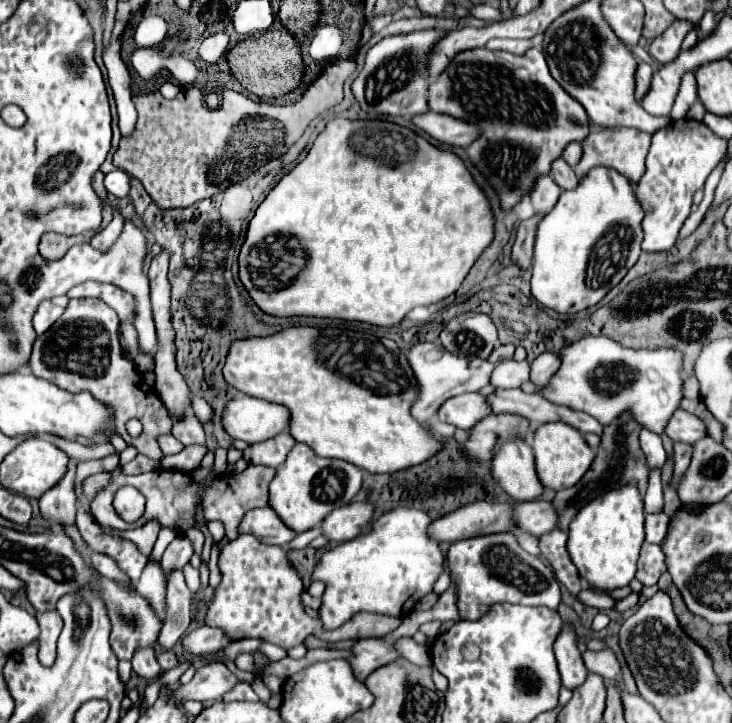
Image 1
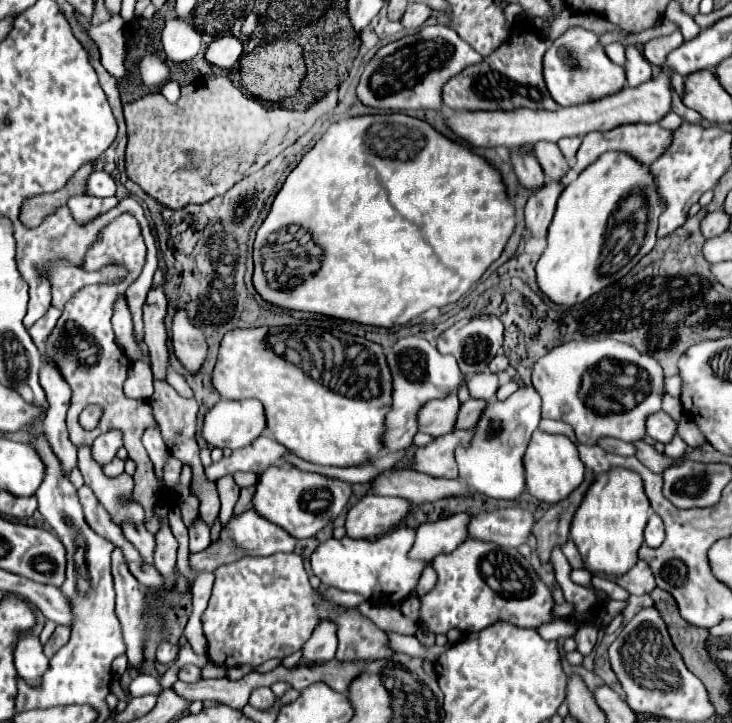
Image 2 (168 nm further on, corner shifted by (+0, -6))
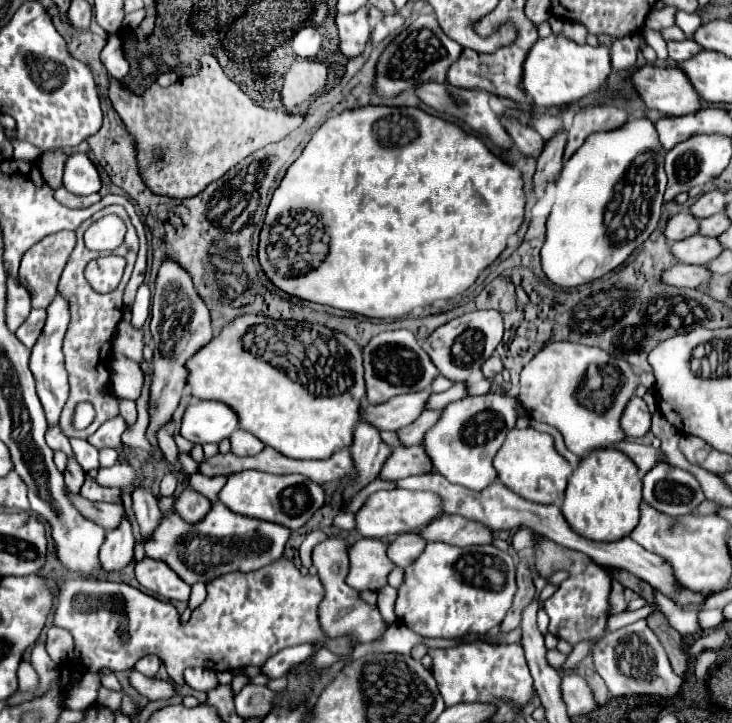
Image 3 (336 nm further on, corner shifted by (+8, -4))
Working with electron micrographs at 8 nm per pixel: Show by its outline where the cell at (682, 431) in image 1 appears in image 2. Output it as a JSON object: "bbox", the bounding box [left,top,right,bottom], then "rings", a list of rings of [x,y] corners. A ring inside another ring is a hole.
{"bbox":[647,412,677,444],"rings":[[[657,412],[657,414],[649,416],[649,424],[647,424],[649,438],[653,438],[655,442],[661,442],[661,444],[669,444],[669,440],[673,440],[675,434],[677,434],[677,422],[669,414]]]}

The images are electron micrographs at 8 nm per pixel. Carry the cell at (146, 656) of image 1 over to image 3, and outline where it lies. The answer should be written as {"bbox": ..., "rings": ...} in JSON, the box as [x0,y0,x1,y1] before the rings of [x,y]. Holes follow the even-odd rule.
{"bbox":[99,512,135,572],"rings":[[[125,512],[121,524],[113,530],[107,530],[105,542],[99,548],[99,560],[103,568],[107,572],[125,568],[133,560],[133,546],[135,546],[135,538],[133,538],[131,522]]]}

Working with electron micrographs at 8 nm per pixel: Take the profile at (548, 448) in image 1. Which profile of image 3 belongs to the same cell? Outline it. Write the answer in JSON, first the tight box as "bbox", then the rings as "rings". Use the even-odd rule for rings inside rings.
{"bbox":[493,428,573,506],"rings":[[[533,428],[509,430],[503,446],[493,458],[493,468],[497,470],[497,478],[521,498],[537,504],[557,504],[557,506],[561,506],[567,480],[573,474],[569,462],[557,454],[553,446],[553,438]]]}

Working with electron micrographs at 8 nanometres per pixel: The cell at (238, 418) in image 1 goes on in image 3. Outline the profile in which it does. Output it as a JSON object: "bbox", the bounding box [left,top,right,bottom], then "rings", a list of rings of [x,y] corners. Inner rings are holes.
{"bbox":[179,400,237,444],"rings":[[[195,400],[187,406],[179,434],[193,444],[221,442],[237,428],[237,416],[223,402]]]}

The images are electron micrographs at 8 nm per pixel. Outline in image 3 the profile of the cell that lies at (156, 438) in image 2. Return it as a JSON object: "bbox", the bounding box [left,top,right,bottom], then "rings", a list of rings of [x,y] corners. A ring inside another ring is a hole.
{"bbox":[119,400,137,426],"rings":[[[119,400],[119,414],[127,420],[127,424],[131,426],[137,420],[137,410],[135,410],[135,402],[131,400]]]}

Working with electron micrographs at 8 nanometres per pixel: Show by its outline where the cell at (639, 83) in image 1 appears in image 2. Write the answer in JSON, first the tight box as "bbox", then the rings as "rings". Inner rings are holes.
{"bbox":[625,46,651,88],"rings":[[[627,46],[625,72],[627,72],[627,86],[631,86],[631,88],[635,88],[651,78],[651,64],[645,60],[645,56],[641,54],[641,50],[637,46]]]}

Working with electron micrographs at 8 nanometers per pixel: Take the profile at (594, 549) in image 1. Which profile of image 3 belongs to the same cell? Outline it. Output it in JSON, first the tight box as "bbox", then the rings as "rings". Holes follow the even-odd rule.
{"bbox":[561,448,643,542],"rings":[[[615,448],[593,450],[589,456],[581,458],[577,470],[571,474],[561,510],[577,534],[589,540],[613,542],[629,536],[629,532],[637,526],[641,488],[643,484],[637,474],[637,466],[633,466],[629,456]]]}

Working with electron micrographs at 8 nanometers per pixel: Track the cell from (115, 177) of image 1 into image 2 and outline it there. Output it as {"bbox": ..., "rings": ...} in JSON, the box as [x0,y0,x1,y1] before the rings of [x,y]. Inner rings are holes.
{"bbox":[87,170,117,198],"rings":[[[95,170],[87,180],[87,194],[91,194],[91,196],[107,198],[107,196],[115,196],[115,190],[117,190],[117,184],[107,172]]]}

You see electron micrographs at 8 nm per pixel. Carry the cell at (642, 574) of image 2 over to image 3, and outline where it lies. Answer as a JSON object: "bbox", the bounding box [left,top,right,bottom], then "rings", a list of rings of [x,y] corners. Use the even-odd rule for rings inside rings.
{"bbox":[511,530,533,550],"rings":[[[517,530],[511,536],[511,548],[513,550],[523,550],[523,548],[531,548],[533,546],[533,534],[531,530]]]}

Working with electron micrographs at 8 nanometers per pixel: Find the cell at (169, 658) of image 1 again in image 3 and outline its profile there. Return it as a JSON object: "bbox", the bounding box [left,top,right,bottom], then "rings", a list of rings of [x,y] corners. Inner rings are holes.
{"bbox":[185,668,219,692],"rings":[[[189,668],[189,670],[185,670],[185,682],[193,690],[201,690],[201,692],[209,692],[209,690],[217,688],[217,684],[219,684],[217,674],[213,670],[207,670],[207,668]]]}

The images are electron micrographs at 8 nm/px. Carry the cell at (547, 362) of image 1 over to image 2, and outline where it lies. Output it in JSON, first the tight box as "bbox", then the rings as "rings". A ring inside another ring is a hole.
{"bbox":[457,386,541,500],"rings":[[[521,386],[507,400],[491,402],[485,408],[481,424],[477,424],[471,448],[457,448],[459,478],[467,482],[471,490],[477,490],[489,498],[515,500],[525,492],[525,464],[523,454],[541,420],[541,396],[533,386]]]}

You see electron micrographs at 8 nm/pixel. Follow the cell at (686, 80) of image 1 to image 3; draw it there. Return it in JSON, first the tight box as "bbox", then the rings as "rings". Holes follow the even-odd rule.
{"bbox":[641,28,667,60],"rings":[[[643,28],[641,32],[643,32],[645,42],[647,42],[649,46],[653,46],[653,48],[655,48],[655,52],[657,52],[659,60],[667,60],[667,42],[663,40],[661,32],[659,32],[659,30],[649,30],[649,28]]]}

